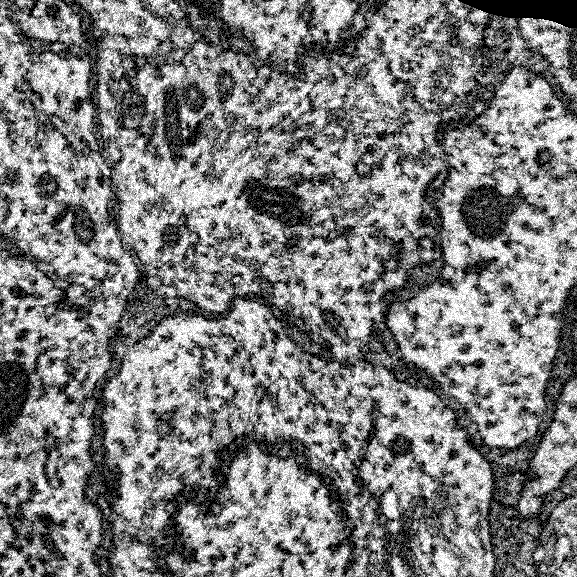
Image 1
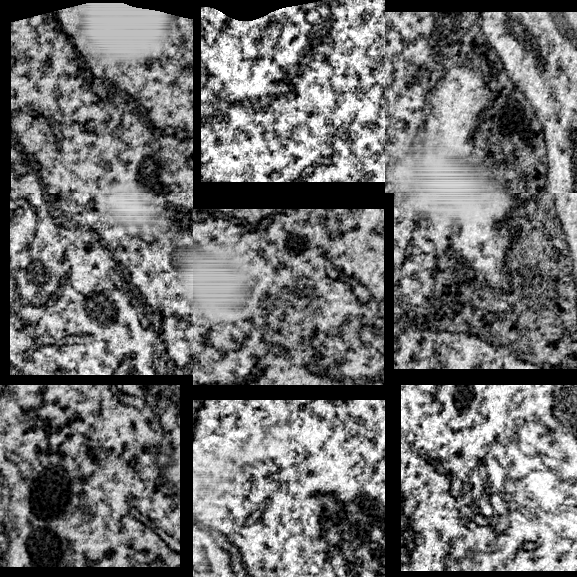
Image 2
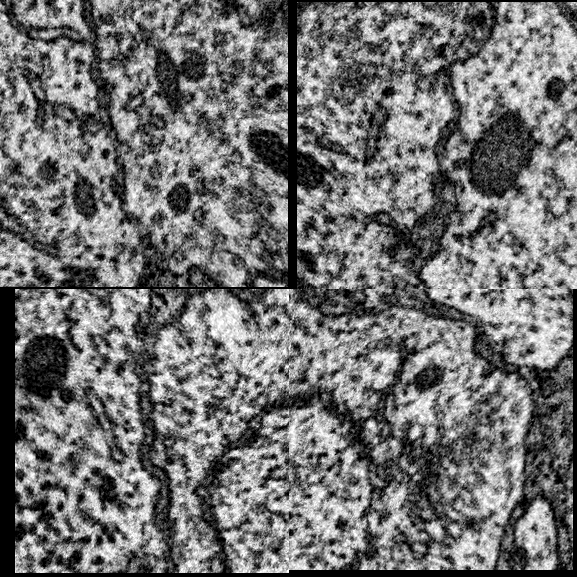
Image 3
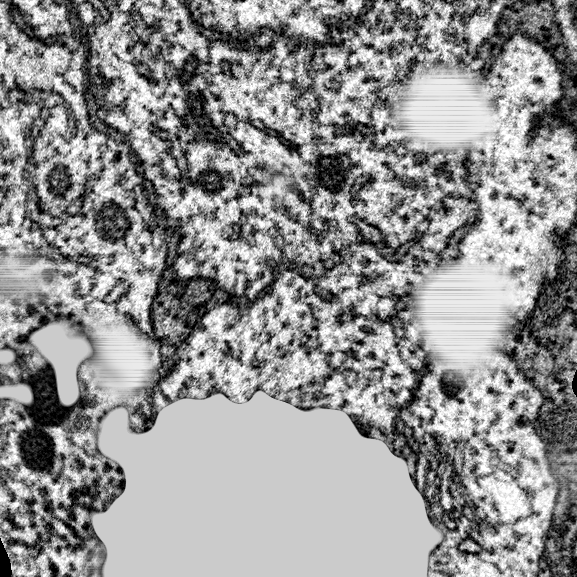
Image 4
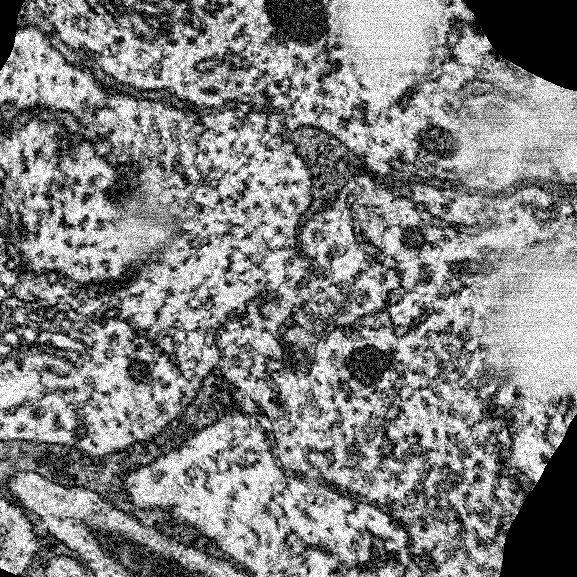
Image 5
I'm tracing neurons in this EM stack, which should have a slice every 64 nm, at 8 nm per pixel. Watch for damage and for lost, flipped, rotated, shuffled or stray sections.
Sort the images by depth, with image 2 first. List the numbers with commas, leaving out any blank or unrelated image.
2, 4, 5, 1, 3

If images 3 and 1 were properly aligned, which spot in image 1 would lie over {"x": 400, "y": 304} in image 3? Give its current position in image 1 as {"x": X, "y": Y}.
{"x": 370, "y": 356}

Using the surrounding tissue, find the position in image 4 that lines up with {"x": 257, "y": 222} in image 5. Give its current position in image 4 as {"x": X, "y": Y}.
{"x": 257, "y": 345}

